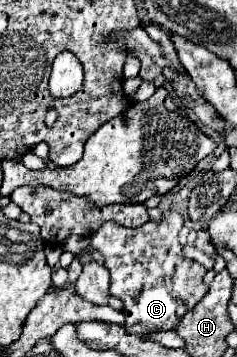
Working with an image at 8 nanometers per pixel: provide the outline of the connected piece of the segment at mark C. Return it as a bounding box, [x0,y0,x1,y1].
[79,211,207,335]

